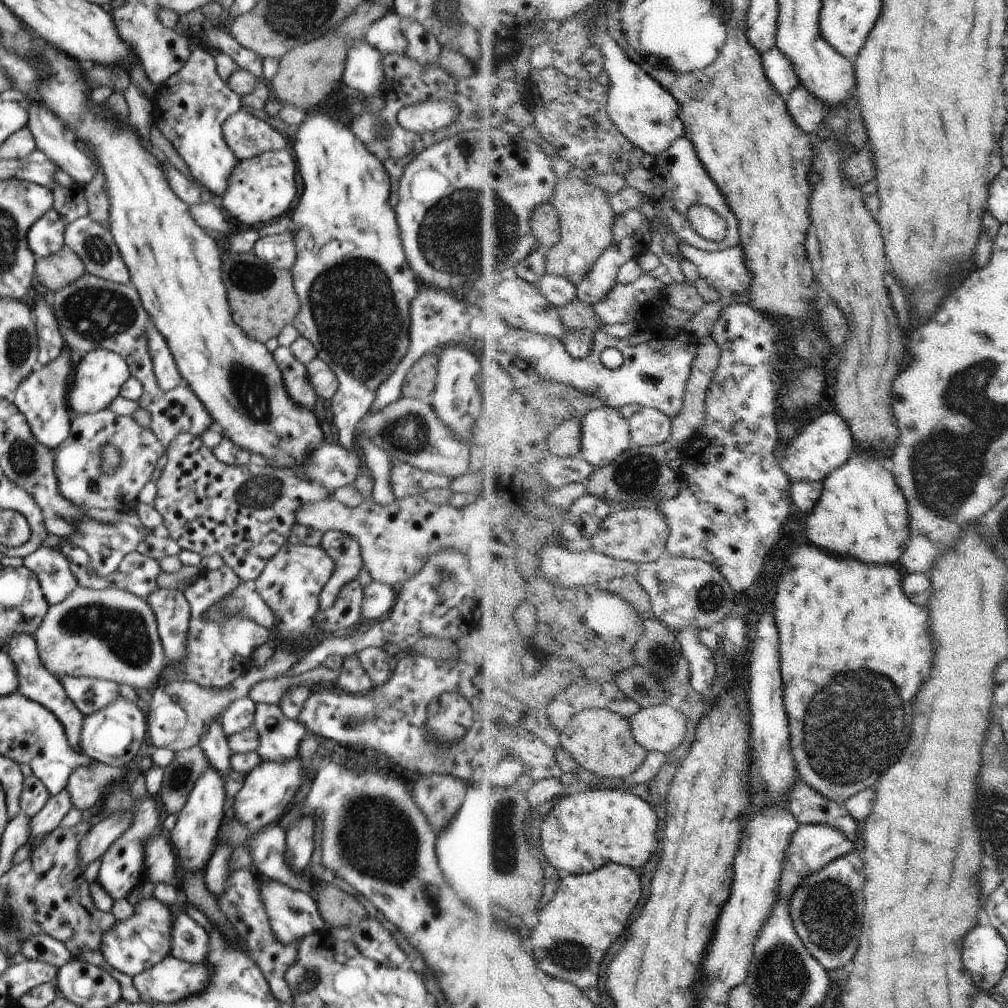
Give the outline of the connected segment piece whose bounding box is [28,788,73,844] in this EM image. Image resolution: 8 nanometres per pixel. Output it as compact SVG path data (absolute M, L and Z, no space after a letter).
M67 788L62 793L50 796L42 811L30 820L30 844L40 843L44 837L49 837L57 830L71 808L73 805Z

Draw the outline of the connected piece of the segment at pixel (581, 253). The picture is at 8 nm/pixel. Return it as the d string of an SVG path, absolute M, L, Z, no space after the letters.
M579 171L570 172L568 178L559 183L551 201L561 217L562 241L548 251L547 274L568 278L576 285L585 282L602 256L613 246L618 218L611 204L612 196L602 188L588 184L586 179L587 176Z

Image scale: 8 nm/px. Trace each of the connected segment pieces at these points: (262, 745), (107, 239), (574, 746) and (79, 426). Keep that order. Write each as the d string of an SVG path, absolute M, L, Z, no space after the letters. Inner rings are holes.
M255 704L253 728L259 739L256 750L262 761L283 762L298 757L302 738L308 733L298 721L288 720L278 705Z
M78 215L67 222L64 243L83 261L87 274L119 284L128 284L130 282L128 268L124 266L124 262L120 258L120 252L118 252L114 240L112 240L112 234L104 224L96 223L89 217Z
M589 709L573 719L561 735L563 749L580 765L580 772L597 773L609 778L632 779L645 766L651 752L638 743L633 724L622 714L609 709Z
M105 409L95 414L73 415L68 438L52 450L53 470L61 496L80 509L98 508L120 512L135 510L140 491L151 481L158 459L164 454L164 446L149 428L143 428L132 416L120 416ZM111 445L119 453L119 465L113 471L103 469L103 449Z

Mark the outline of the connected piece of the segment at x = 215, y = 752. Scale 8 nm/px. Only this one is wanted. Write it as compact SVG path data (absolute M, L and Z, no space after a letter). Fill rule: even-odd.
M219 718L209 725L208 731L200 738L197 746L204 752L211 766L223 776L225 782L227 772L232 771L229 763L230 756L234 753L227 746L227 736L223 732Z

